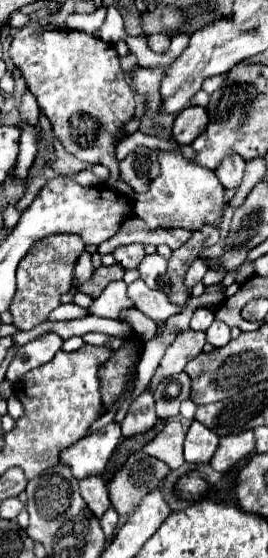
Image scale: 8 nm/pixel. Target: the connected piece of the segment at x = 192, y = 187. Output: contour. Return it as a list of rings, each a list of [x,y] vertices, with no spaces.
[[[157,150],[161,174],[151,182],[149,192],[135,198],[137,218],[141,218],[151,230],[157,228],[185,228],[199,230],[205,224],[213,224],[221,216],[221,206],[225,204],[223,186],[219,184],[213,170],[203,168],[175,150]]]

